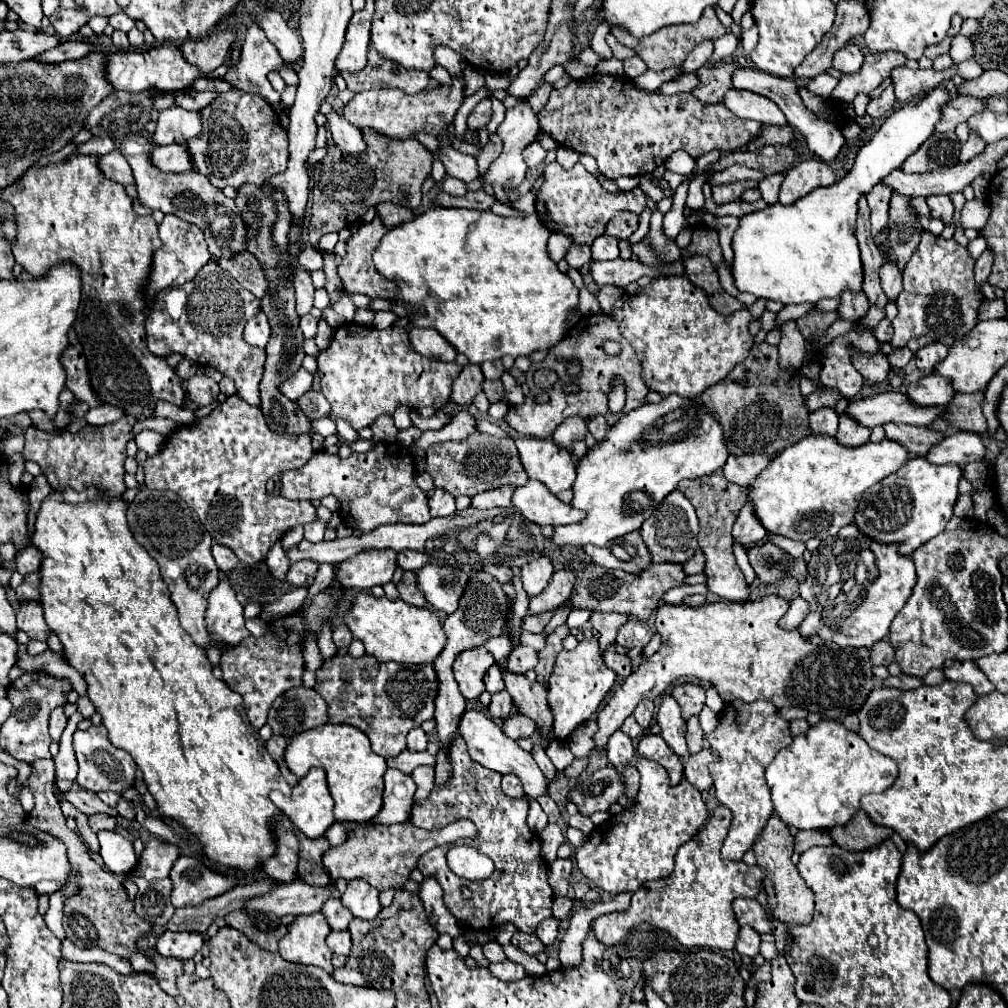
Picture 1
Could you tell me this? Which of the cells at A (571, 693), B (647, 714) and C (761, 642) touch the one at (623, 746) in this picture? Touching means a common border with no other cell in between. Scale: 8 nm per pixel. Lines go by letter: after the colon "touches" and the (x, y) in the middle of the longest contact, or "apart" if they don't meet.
A: apart
B: apart
C: touches (609, 738)

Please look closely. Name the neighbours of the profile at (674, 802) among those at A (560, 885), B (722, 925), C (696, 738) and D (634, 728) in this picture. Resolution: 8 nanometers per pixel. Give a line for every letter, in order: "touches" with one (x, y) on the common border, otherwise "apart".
A: touches (575, 862)
B: touches (673, 858)
C: apart
D: apart

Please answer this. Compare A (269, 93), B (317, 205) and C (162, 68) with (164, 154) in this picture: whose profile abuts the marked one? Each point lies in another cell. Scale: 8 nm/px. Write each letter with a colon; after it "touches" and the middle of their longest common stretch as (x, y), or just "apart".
A: apart
B: apart
C: apart

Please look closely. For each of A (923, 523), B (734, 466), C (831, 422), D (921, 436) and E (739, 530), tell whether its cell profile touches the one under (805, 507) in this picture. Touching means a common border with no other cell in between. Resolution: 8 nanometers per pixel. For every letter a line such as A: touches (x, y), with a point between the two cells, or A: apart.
A: touches (871, 486)
B: touches (761, 472)
C: touches (823, 433)
D: touches (901, 443)
E: touches (758, 517)

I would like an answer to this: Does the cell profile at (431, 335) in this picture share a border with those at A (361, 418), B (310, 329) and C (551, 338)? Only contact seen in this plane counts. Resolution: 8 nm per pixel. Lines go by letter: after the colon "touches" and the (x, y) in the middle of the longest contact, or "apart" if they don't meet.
A: touches (423, 354)
B: apart
C: touches (439, 333)

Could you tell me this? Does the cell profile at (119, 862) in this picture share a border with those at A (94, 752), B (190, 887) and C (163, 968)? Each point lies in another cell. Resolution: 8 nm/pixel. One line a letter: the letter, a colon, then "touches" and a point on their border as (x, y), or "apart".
A: apart
B: apart
C: apart

